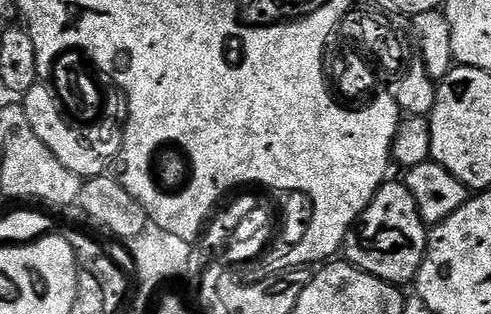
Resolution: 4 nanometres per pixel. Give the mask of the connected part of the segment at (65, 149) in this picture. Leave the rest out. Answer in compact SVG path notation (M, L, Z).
M37 85L25 91L22 106L26 113L26 121L30 121L30 129L34 129L34 133L44 142L46 149L50 149L50 153L54 153L54 157L58 157L58 161L62 161L62 165L66 165L66 169L70 169L70 173L74 173L82 181L96 179L105 174L113 160L119 156L121 128L116 125L104 125L97 130L96 127L78 127L67 123L58 105L54 105L51 86Z

